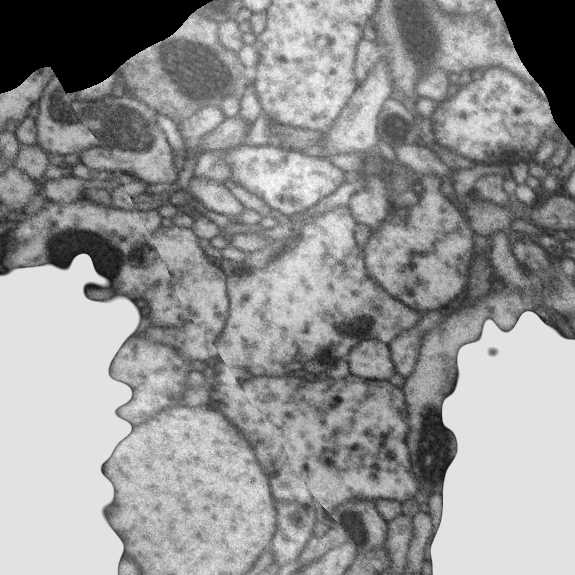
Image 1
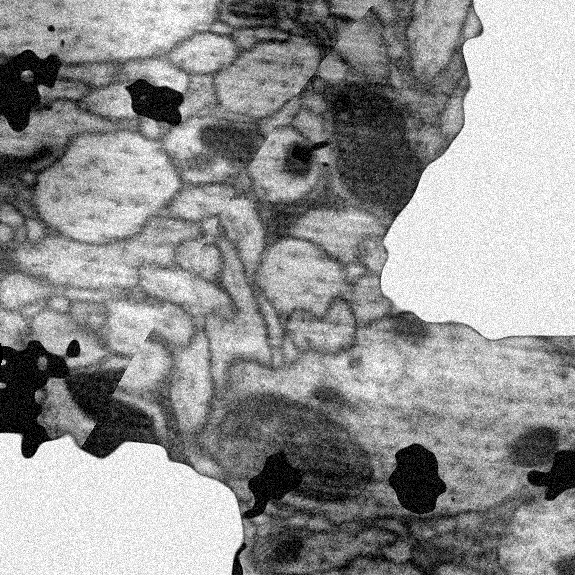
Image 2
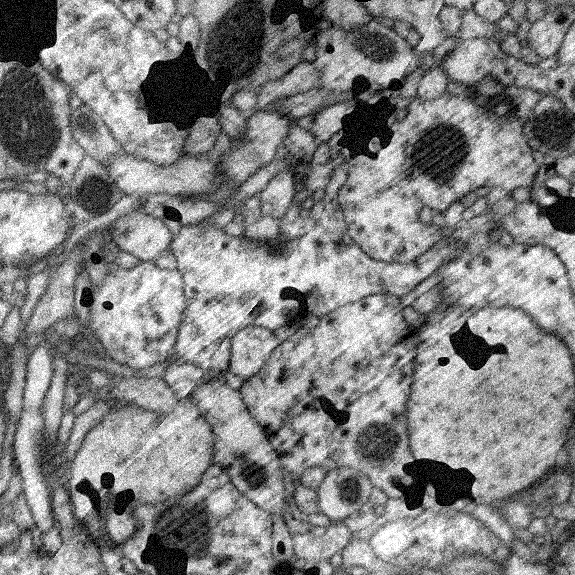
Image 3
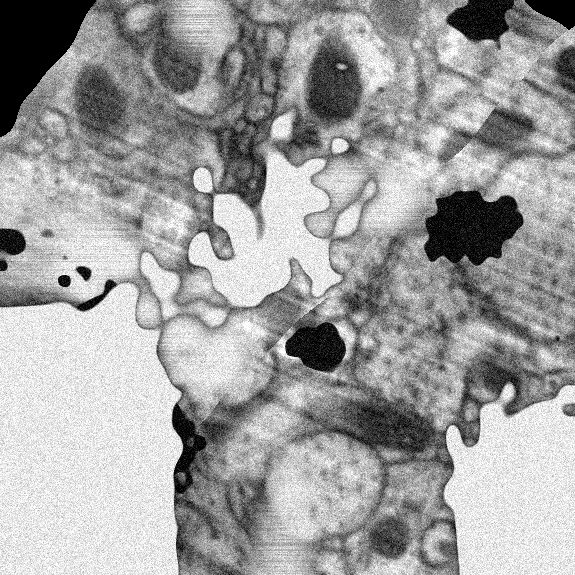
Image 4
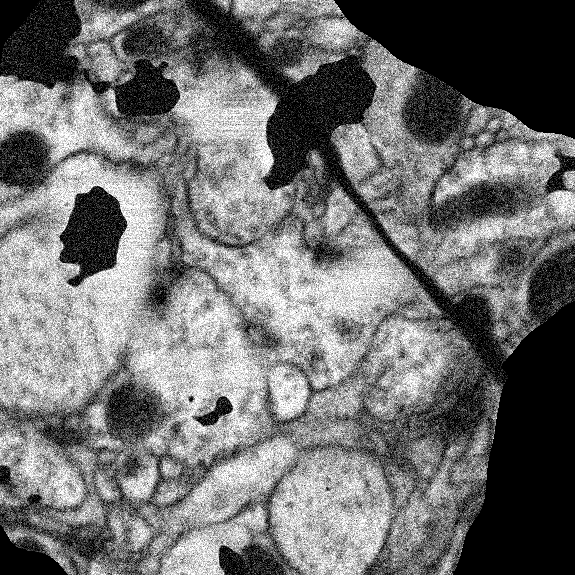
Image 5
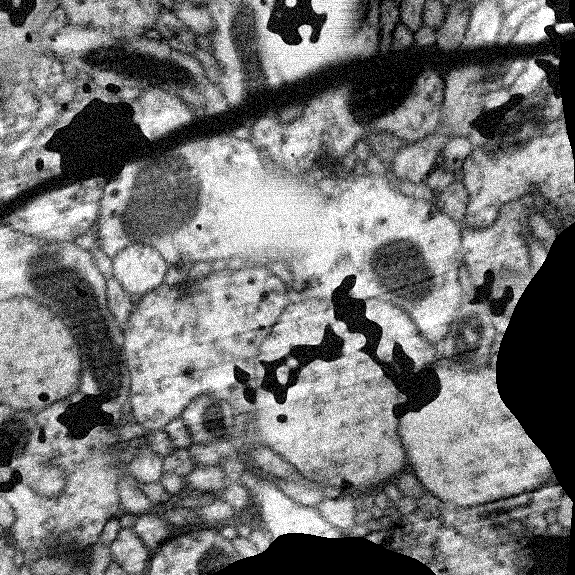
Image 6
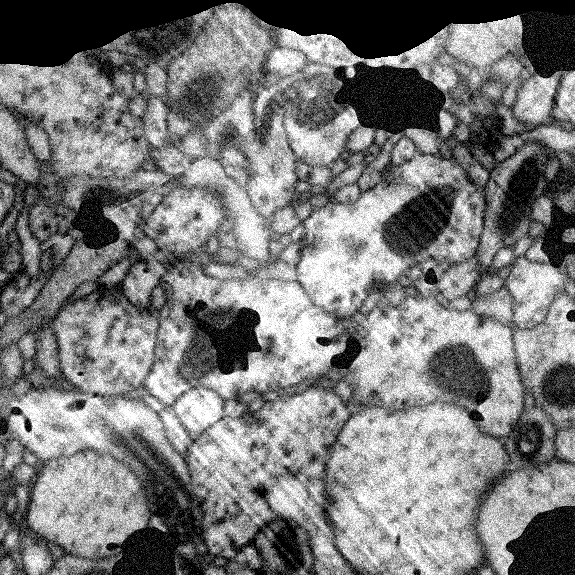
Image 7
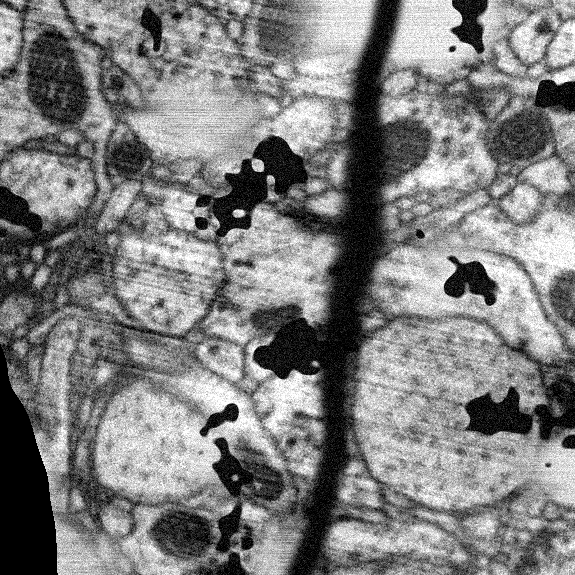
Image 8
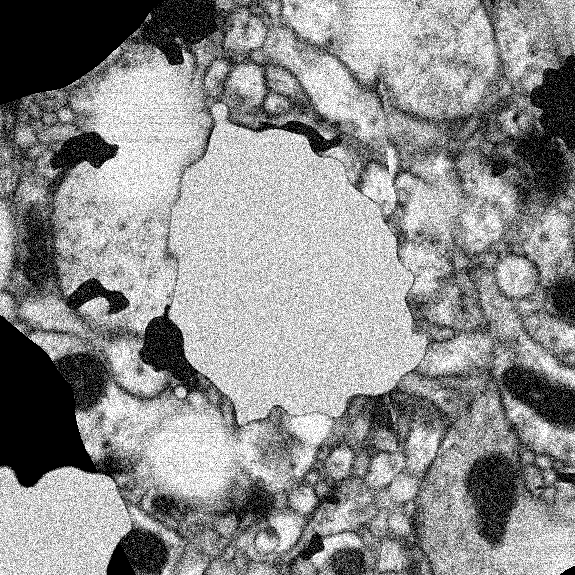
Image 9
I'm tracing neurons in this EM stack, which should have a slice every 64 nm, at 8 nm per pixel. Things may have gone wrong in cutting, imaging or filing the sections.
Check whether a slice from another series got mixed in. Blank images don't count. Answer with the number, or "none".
2

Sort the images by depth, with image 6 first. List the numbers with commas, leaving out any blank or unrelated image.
6, 7, 4, 1, 8, 3, 5, 9

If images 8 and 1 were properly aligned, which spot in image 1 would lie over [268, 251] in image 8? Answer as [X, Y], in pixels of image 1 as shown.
[327, 264]

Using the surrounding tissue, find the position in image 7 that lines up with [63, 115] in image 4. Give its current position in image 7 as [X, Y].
[168, 78]

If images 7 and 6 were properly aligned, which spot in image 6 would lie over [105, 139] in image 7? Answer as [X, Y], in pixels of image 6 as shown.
[121, 1]

